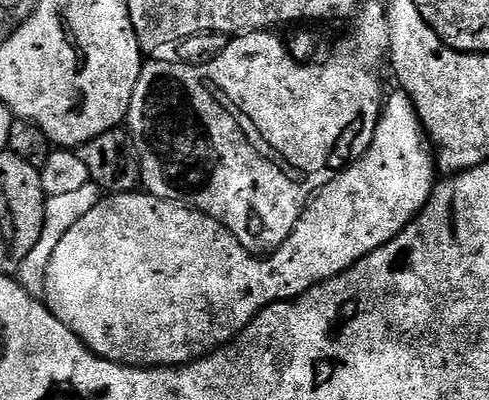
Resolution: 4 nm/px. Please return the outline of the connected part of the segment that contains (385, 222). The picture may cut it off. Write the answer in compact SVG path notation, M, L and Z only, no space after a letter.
M396 88L393 94L391 91L387 95L386 101L383 103L370 148L366 148L366 152L361 158L357 158L336 179L320 189L320 193L304 209L304 215L298 220L294 232L290 232L286 241L271 254L264 257L251 254L246 248L242 248L242 244L238 244L236 237L221 222L206 216L201 210L193 210L192 207L179 202L167 202L165 198L155 198L153 194L147 192L109 193L107 196L101 197L100 203L94 208L90 208L90 212L86 212L86 216L82 216L82 220L78 220L78 224L74 224L74 228L70 228L70 232L66 232L66 236L62 236L62 240L58 240L58 248L54 248L54 256L50 256L50 269L46 271L43 301L50 308L50 312L54 312L54 316L58 316L58 320L62 320L62 324L66 324L66 328L70 328L70 332L74 332L100 358L111 362L121 362L124 366L184 366L187 362L202 358L214 350L227 346L233 338L239 336L254 320L256 313L265 306L275 302L285 302L288 298L297 298L299 294L304 294L310 288L317 286L319 282L325 282L338 276L370 252L382 248L382 244L394 240L394 236L398 236L398 232L402 232L402 228L406 228L406 224L413 222L422 207L428 202L428 198L432 195L432 188L437 181L438 167L432 142L428 139L427 132L424 131L424 125L410 96L403 88Z

